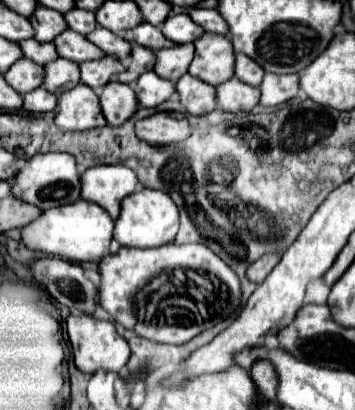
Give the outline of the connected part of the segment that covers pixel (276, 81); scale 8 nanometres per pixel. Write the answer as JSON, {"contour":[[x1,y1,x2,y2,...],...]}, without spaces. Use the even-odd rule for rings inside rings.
{"contour":[[266,74,260,88,260,104,262,106,278,106,298,92,298,74]]}

